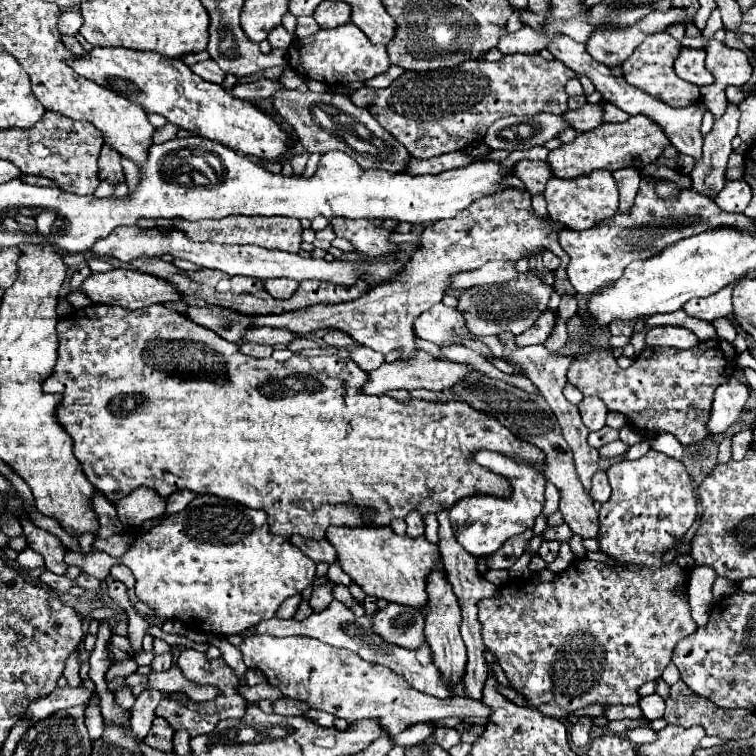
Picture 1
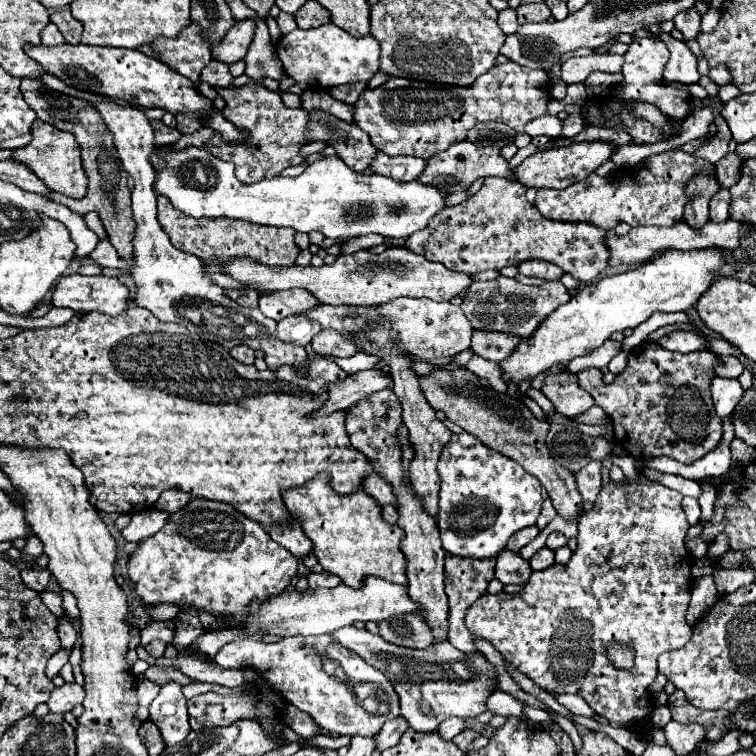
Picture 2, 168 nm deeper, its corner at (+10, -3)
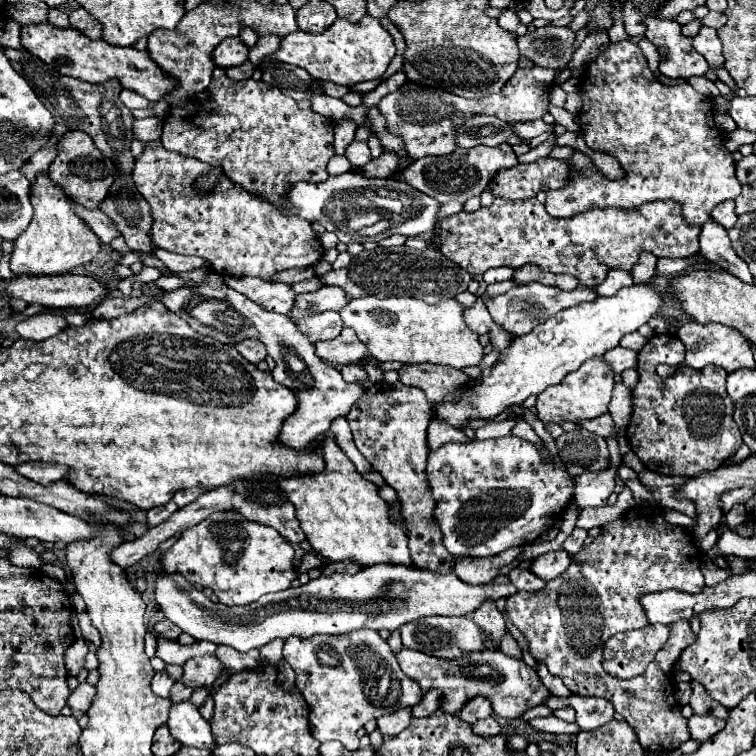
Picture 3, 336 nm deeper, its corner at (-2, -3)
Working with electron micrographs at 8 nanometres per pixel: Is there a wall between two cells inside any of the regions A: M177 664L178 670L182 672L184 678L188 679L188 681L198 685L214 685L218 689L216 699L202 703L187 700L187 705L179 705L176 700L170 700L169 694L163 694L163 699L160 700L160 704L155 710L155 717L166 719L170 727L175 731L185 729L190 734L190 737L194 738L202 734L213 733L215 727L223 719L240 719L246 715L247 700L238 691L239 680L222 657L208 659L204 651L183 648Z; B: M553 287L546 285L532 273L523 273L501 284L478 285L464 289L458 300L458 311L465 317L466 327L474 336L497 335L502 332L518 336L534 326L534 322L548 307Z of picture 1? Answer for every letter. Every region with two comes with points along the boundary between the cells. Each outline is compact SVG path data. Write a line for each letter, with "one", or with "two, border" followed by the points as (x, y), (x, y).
A: one
B: one

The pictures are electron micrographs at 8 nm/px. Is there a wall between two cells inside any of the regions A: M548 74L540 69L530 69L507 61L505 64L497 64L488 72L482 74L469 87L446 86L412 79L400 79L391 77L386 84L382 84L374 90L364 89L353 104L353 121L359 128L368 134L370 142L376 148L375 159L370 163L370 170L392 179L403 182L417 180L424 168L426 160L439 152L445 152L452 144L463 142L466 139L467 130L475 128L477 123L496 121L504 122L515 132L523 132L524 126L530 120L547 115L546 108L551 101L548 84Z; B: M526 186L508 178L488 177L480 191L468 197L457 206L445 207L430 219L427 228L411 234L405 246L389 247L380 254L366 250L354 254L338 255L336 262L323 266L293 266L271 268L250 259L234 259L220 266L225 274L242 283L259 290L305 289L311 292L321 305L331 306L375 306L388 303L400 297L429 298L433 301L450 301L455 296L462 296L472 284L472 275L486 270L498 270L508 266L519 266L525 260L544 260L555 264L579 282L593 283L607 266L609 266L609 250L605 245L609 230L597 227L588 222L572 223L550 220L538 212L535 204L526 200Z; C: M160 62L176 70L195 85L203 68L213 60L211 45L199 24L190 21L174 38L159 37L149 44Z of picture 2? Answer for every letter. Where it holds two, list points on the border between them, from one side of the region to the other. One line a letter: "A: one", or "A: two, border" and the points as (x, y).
A: two, border (377, 151), (380, 150), (388, 155), (412, 155), (425, 160)
B: two, border (404, 246), (424, 255), (432, 261), (443, 263), (453, 271), (462, 271), (471, 276)
C: one

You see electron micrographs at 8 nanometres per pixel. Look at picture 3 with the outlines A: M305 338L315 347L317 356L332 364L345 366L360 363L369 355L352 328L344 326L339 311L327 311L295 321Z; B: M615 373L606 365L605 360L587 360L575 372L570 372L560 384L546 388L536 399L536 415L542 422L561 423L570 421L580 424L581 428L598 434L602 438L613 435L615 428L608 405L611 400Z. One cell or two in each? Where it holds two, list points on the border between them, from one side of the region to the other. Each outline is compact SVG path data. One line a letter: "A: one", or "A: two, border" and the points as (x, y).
A: two, border (345, 327), (331, 339), (316, 341), (313, 344)
B: two, border (608, 412), (606, 411), (595, 417), (585, 418), (576, 422)

